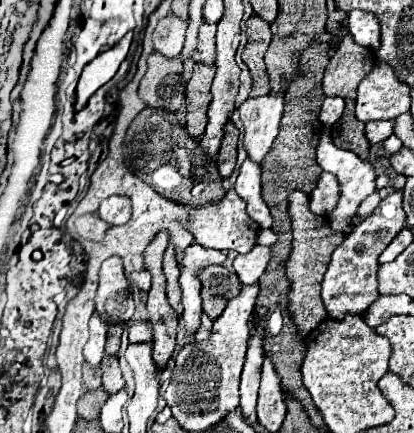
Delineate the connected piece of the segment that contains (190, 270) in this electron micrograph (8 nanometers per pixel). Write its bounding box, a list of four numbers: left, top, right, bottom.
[180,243,226,335]

